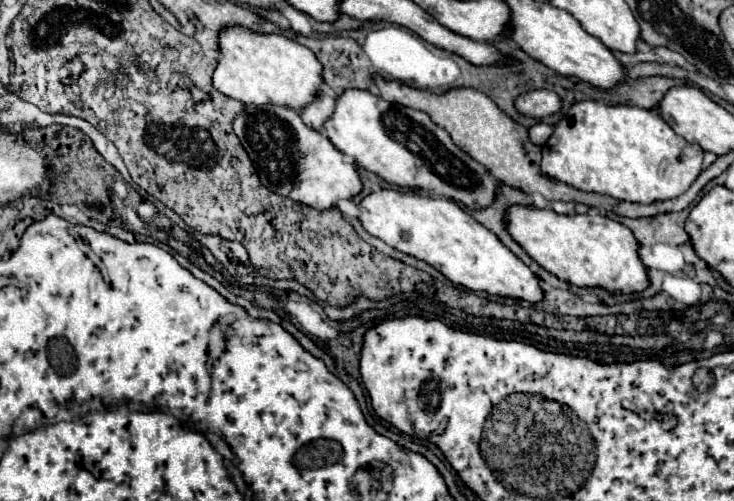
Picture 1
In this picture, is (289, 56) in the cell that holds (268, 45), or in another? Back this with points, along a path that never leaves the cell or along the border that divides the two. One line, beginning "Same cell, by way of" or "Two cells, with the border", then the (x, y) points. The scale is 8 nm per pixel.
Same cell, by way of (276, 59)

